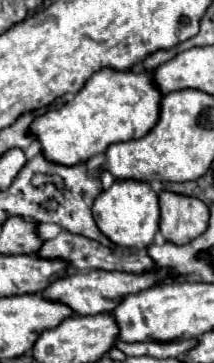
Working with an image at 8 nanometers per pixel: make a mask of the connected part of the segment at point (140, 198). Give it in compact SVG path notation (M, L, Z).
M117 179L109 189L101 191L93 203L93 217L97 227L105 237L109 237L117 247L137 251L153 243L159 229L159 197L153 187L145 181Z

